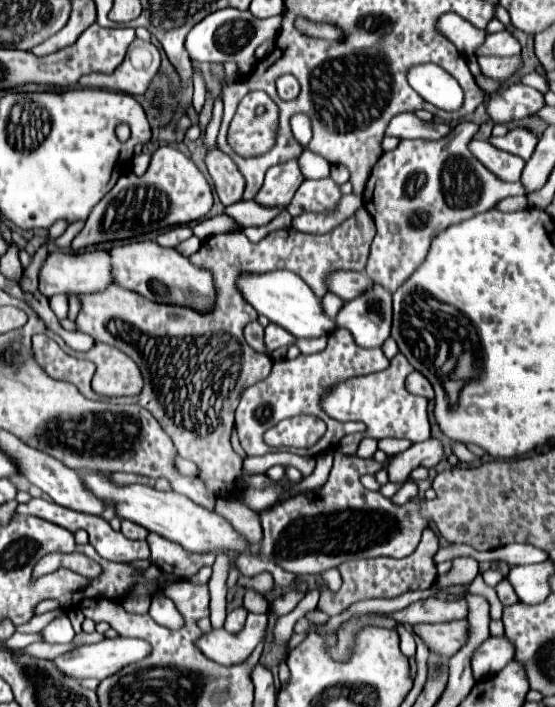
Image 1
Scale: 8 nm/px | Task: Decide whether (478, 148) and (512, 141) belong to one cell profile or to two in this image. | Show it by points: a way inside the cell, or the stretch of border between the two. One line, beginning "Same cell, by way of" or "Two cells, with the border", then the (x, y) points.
Two cells, with the border (489, 141), (494, 147), (512, 153), (512, 155), (517, 155), (526, 161)

